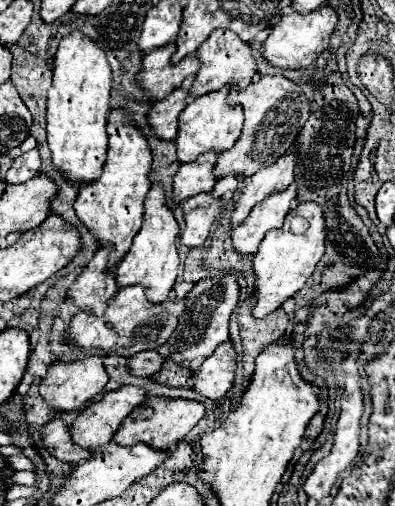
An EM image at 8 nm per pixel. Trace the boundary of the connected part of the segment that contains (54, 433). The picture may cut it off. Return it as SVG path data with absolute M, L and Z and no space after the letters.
M54 417L42 427L42 443L52 457L64 463L76 465L76 461L84 461L84 457L88 457L88 449L72 445L72 439L68 437L68 427L60 417Z

